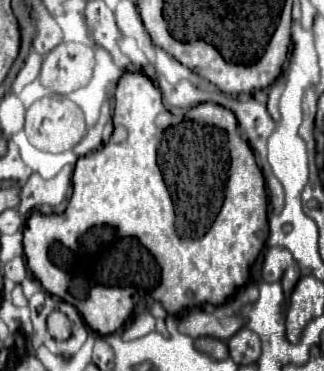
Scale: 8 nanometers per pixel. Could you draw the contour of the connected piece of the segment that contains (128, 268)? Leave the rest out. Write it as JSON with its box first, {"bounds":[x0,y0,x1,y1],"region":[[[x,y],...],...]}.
{"bounds":[24,70,268,336],"region":[[[126,70],[120,76],[120,82],[116,86],[114,94],[114,126],[122,126],[126,130],[126,138],[122,142],[108,140],[102,148],[98,148],[92,154],[86,154],[78,158],[76,170],[74,170],[74,194],[68,202],[68,208],[62,214],[40,214],[34,212],[26,224],[24,224],[24,256],[30,272],[34,278],[42,284],[44,290],[50,294],[62,298],[64,302],[70,302],[78,308],[78,312],[84,316],[86,324],[102,334],[110,336],[116,330],[124,326],[124,322],[130,318],[134,304],[150,294],[154,300],[158,300],[166,312],[170,314],[182,314],[190,306],[200,306],[204,302],[208,304],[224,304],[238,286],[242,286],[250,278],[250,268],[256,262],[260,250],[266,244],[268,238],[268,198],[266,198],[266,182],[262,176],[262,170],[258,168],[254,160],[254,152],[250,150],[248,142],[238,134],[238,122],[234,118],[234,112],[226,110],[220,104],[204,102],[192,108],[182,122],[176,122],[174,116],[164,108],[160,90],[152,84],[152,80],[142,70]]]}

